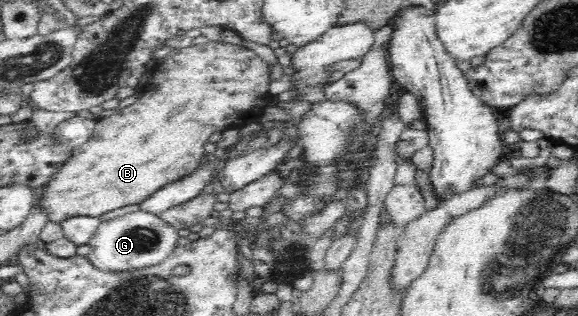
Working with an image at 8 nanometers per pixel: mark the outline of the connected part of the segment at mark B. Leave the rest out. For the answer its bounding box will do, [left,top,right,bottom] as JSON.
[35,40,273,223]

